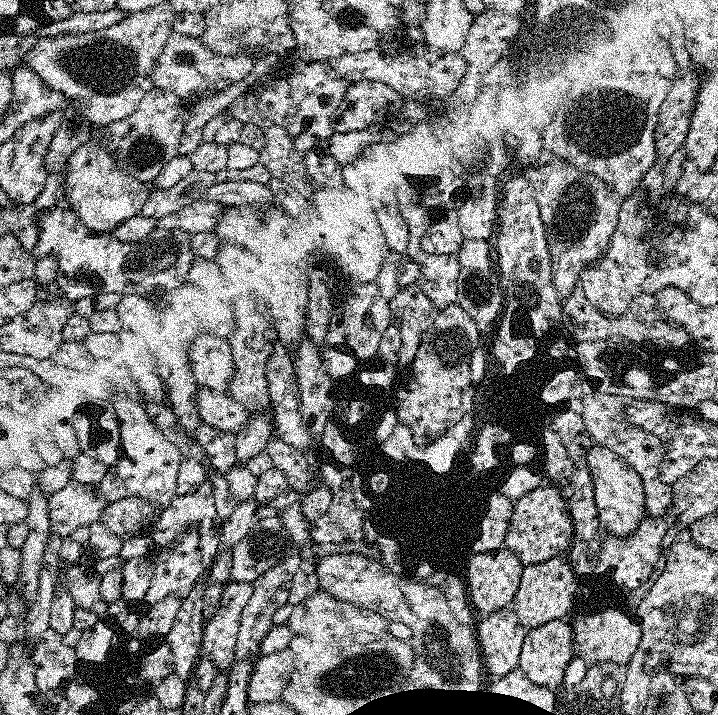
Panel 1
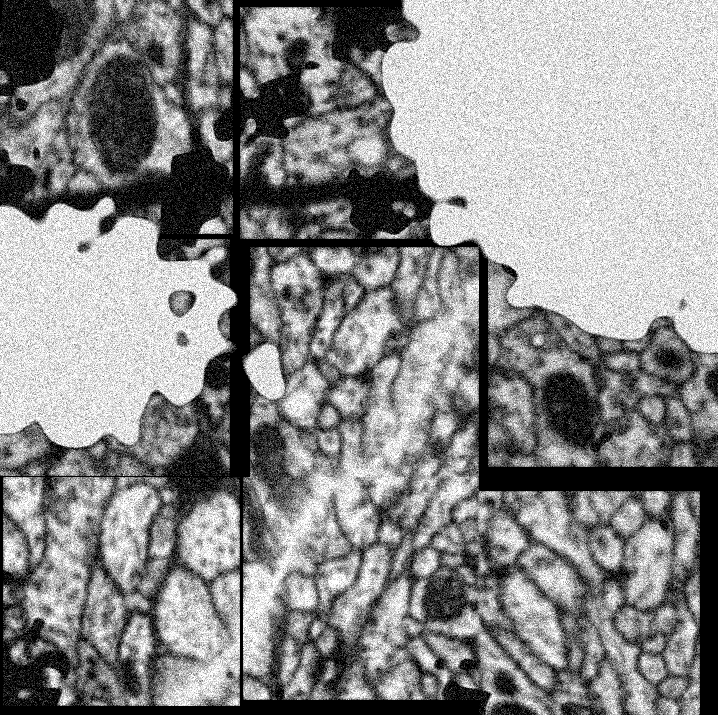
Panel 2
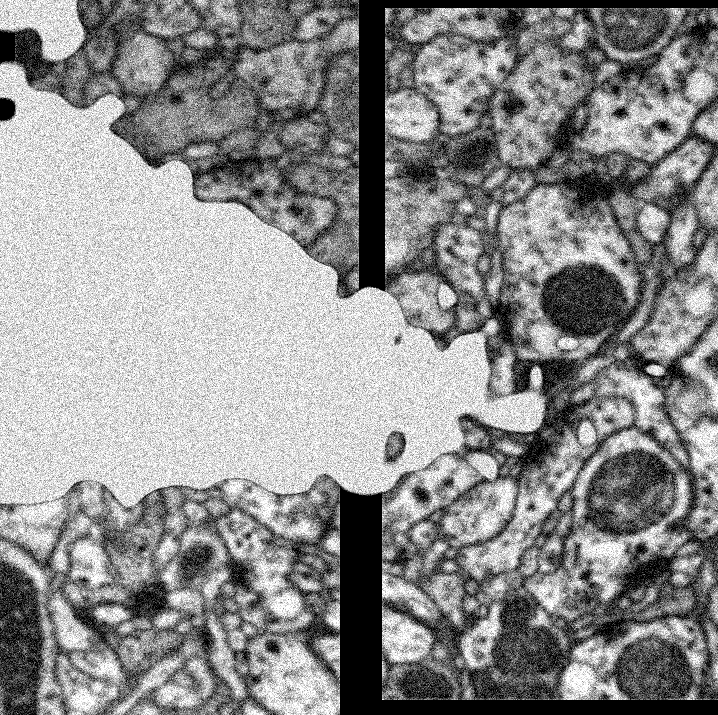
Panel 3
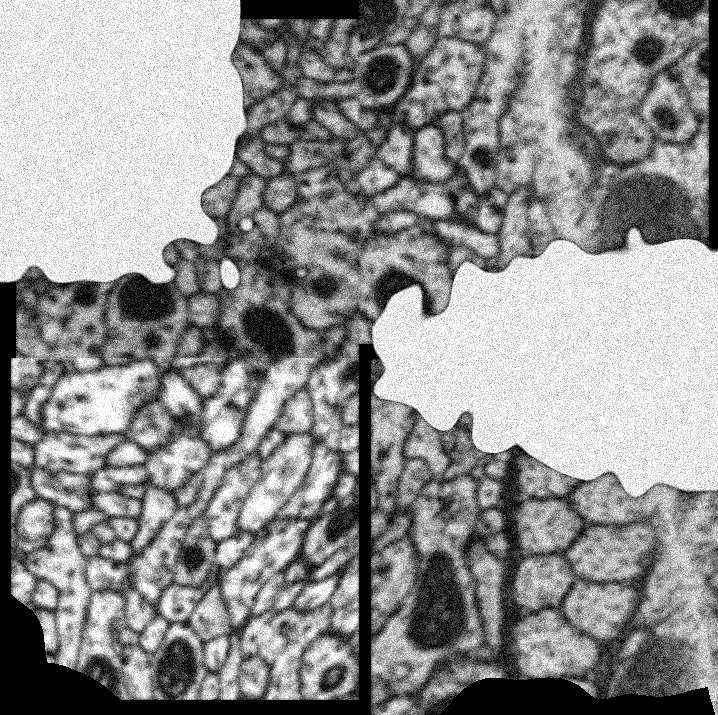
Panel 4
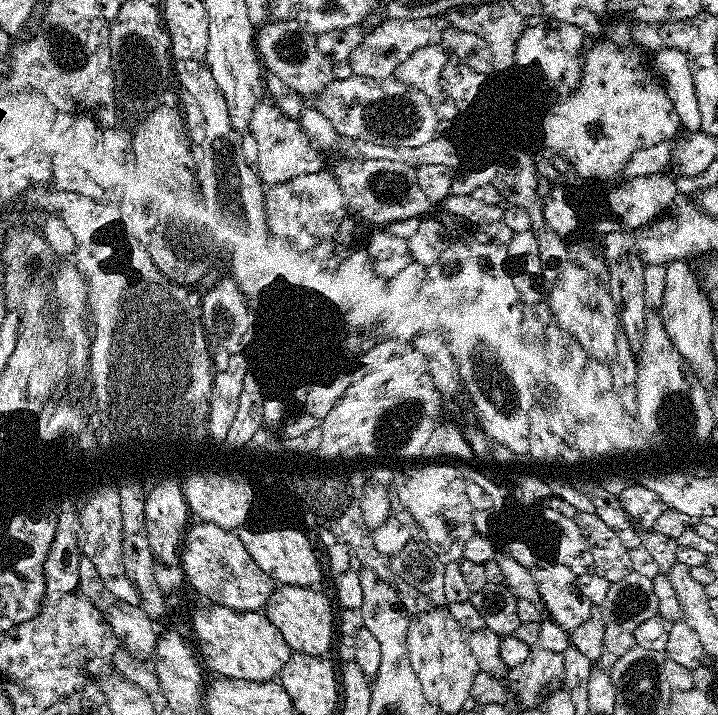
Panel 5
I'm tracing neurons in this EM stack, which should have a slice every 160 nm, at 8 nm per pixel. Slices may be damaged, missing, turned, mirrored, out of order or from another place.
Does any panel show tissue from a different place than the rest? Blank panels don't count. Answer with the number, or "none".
3

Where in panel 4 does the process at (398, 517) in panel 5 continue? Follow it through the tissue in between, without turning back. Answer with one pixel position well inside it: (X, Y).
(422, 443)

